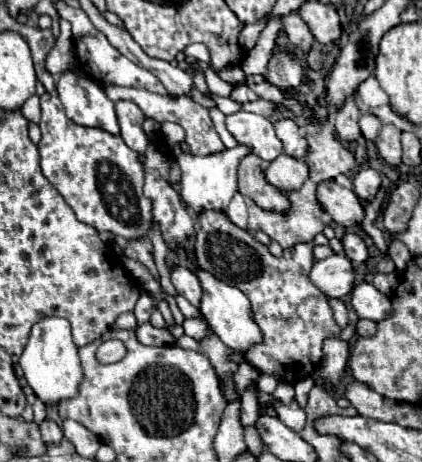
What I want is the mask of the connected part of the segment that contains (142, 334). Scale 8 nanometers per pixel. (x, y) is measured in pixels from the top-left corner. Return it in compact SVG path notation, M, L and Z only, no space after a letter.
M149 322L137 326L135 334L137 334L137 340L145 346L167 346L167 344L175 342L175 338L171 334L167 334L167 330L153 328Z

